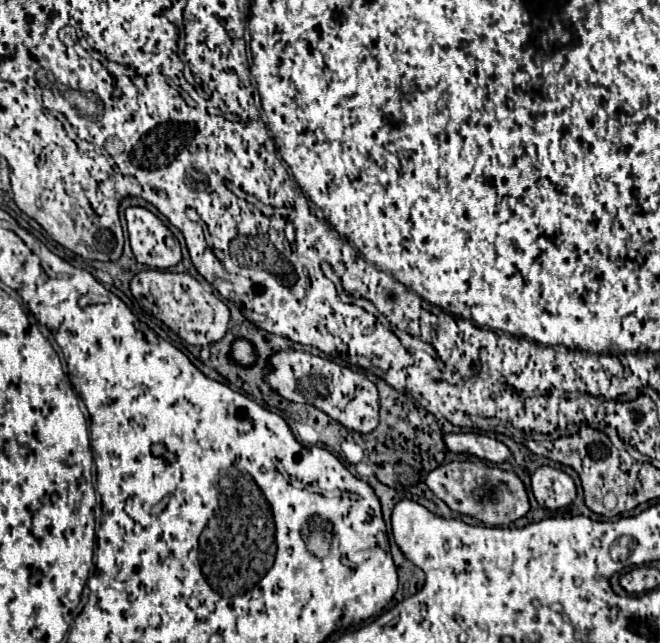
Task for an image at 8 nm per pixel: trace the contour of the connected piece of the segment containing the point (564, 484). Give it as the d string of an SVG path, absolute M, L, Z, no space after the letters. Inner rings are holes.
M540 466L532 474L532 494L536 502L548 510L560 510L574 502L576 486L574 480L552 466Z

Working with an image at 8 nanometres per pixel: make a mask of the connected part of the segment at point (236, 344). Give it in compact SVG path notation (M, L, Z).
M236 338L232 344L230 344L230 352L228 352L230 360L240 364L242 368L250 368L256 364L258 356L256 356L256 348L250 340L246 338Z

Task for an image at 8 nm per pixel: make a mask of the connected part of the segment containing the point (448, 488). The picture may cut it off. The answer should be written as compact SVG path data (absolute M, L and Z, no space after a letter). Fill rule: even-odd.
M450 462L432 470L426 478L426 486L444 500L454 512L472 516L486 526L506 526L518 518L522 518L530 510L528 494L524 484L514 472L500 470L496 466L488 466L482 462Z

